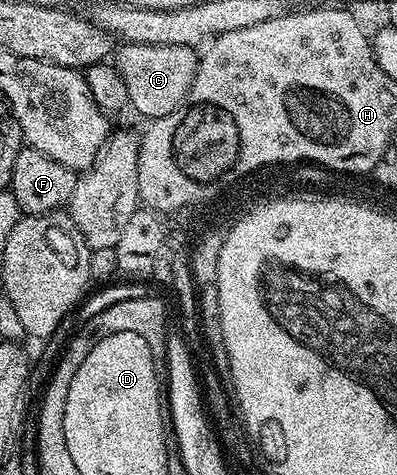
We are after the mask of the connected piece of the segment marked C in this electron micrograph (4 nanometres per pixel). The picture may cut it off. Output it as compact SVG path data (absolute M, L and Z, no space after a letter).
M123 43L114 50L113 64L121 79L125 81L125 91L129 91L129 106L136 109L146 119L164 117L175 110L189 95L193 79L197 75L199 53L194 45L132 45Z

